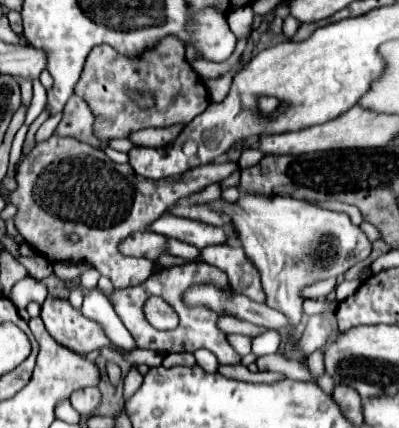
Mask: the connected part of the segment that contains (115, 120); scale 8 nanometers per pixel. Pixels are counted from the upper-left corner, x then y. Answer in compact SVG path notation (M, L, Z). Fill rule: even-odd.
M168 35L160 45L146 49L140 57L128 57L116 53L110 45L98 45L86 59L80 81L74 93L82 97L92 109L96 123L94 135L100 139L128 139L130 133L148 127L168 127L174 123L190 123L208 105L206 83L196 75L184 57L184 43ZM136 91L142 95L152 95L152 107L140 107L128 93Z

